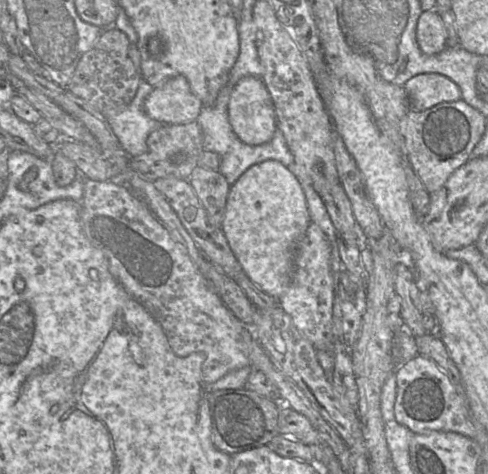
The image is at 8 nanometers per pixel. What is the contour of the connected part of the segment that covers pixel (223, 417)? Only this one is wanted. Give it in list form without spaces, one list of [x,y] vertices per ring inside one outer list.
[[[246,389],[210,391],[208,402],[212,442],[218,450],[228,455],[267,445],[279,435],[280,402],[272,401]]]

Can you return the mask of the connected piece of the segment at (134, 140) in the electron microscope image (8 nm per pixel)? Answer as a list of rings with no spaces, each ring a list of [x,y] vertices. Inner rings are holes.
[[[142,78],[131,104],[116,115],[105,116],[120,145],[130,157],[145,153],[148,149],[149,134],[165,125],[145,112],[145,99],[153,89],[154,87]]]

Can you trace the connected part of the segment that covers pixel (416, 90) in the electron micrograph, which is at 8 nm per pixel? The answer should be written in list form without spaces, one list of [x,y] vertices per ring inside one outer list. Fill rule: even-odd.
[[[438,73],[413,76],[404,84],[410,110],[424,111],[442,102],[462,99],[459,86],[448,77]]]

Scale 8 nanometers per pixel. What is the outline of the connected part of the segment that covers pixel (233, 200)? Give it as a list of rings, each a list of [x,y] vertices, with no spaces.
[[[266,160],[251,166],[230,186],[221,230],[248,278],[278,301],[292,279],[296,244],[310,223],[297,178],[281,162]]]

